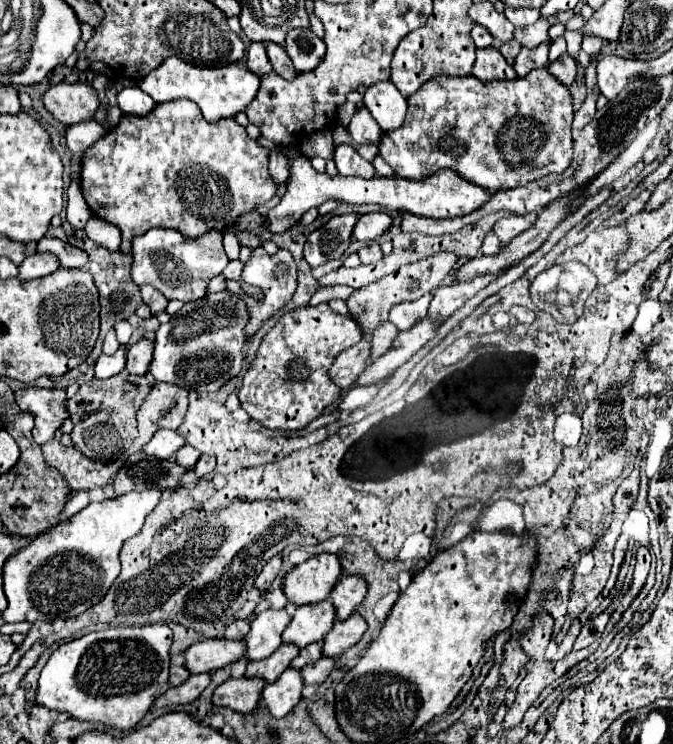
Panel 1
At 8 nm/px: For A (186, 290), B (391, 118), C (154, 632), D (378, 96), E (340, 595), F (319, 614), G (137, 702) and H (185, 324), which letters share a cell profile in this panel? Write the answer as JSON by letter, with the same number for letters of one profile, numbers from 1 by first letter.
{"A":1,"B":2,"C":3,"D":2,"E":4,"F":5,"G":3,"H":6}

